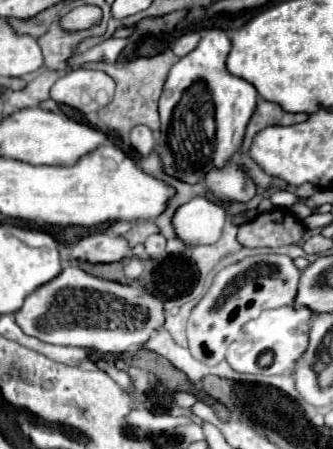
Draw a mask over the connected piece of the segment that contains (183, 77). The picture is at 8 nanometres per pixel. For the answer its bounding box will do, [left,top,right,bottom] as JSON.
[159,28,257,182]

